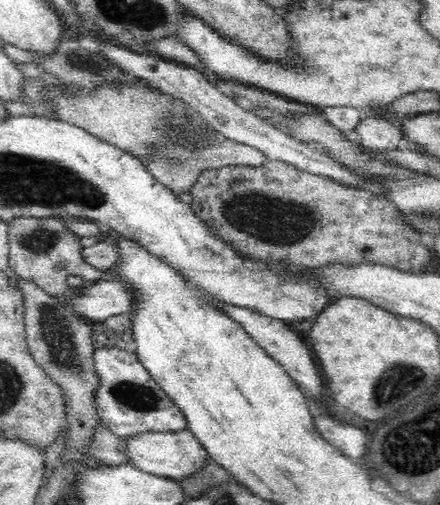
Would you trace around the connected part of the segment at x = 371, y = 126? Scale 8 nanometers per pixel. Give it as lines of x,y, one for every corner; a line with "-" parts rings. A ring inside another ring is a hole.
363,115
361,122
356,127
359,142
366,148
379,153
398,148
403,133
386,118
373,115

